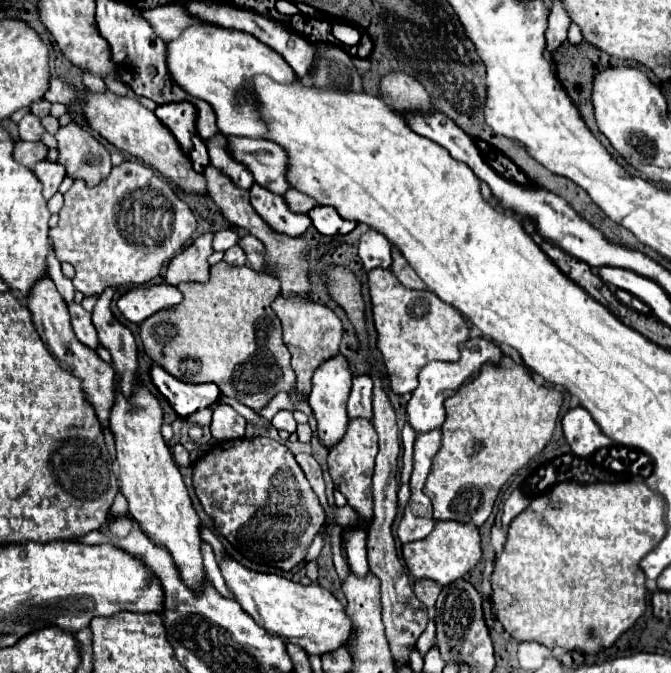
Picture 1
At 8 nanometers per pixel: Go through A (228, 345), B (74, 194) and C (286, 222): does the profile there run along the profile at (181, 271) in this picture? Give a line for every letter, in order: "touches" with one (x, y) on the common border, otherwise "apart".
A: touches (198, 281)
B: touches (179, 251)
C: apart

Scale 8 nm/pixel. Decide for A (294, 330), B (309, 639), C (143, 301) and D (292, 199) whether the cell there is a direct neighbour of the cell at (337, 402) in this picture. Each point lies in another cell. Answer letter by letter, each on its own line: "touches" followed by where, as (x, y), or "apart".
A: touches (316, 370)
B: apart
C: apart
D: apart

